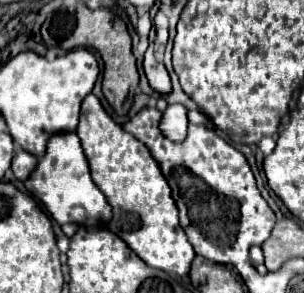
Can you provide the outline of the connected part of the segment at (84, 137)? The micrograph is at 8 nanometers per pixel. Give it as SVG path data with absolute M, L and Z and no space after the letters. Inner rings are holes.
M94 94L86 96L82 102L76 134L88 158L92 180L112 206L112 220L106 228L122 238L148 266L186 276L196 254L178 222L178 208L170 196L170 186L148 148L132 134L124 132L104 112Z

